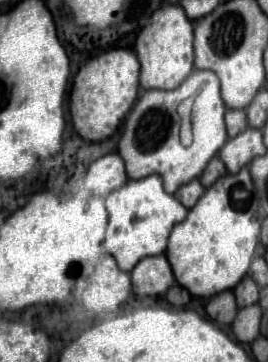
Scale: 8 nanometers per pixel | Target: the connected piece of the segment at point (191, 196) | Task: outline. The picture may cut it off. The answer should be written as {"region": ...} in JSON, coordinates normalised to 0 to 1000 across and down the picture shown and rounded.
{"region":[[[713,497],[705,508],[675,514],[675,519],[653,530],[653,541],[660,541],[660,552],[675,552],[675,564],[690,564],[690,575],[720,575],[728,558],[743,552],[743,541],[750,541],[757,530],[765,530],[757,508],[750,508],[743,497]]]}

